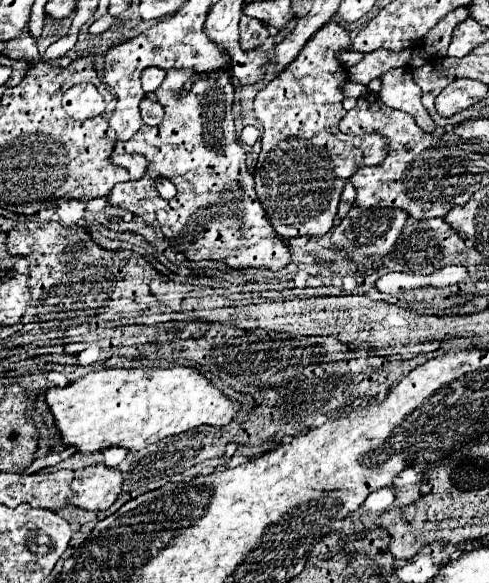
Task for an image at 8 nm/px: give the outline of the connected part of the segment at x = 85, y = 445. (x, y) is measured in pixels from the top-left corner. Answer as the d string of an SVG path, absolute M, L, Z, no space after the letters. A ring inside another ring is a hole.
M189 367L169 369L101 369L91 371L83 379L69 383L67 387L53 387L45 393L45 403L55 419L55 427L63 445L75 447L79 453L95 453L109 447L123 447L127 451L141 451L163 437L179 435L201 425L227 425L241 409L237 401L227 399L215 385L211 385L201 373Z

